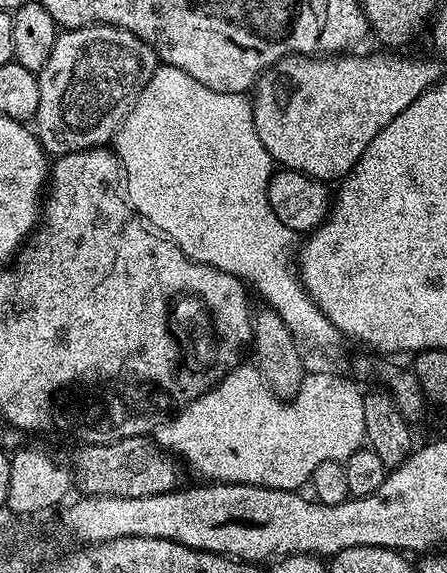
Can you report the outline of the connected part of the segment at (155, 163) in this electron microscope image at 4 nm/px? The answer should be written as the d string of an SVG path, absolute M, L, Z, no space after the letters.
M160 64L113 138L113 152L119 159L125 196L150 228L169 238L189 259L225 271L252 290L257 289L306 350L306 368L310 372L346 374L349 361L346 356L343 358L345 338L307 295L292 265L297 234L281 223L270 209L266 191L273 174L273 162L257 136L251 106L252 102L244 94L213 91L205 87L205 83L197 83L193 75L172 65Z

